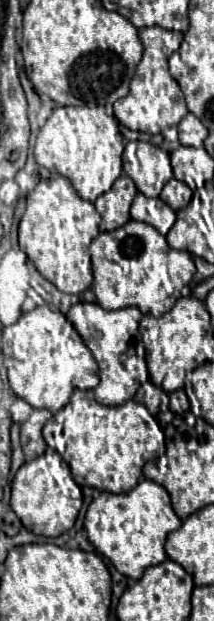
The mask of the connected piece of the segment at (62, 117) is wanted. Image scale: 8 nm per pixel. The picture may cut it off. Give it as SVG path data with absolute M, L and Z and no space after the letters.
M58 106L38 132L34 156L40 166L66 176L80 198L94 202L122 174L122 150L124 142L118 122L102 106Z

